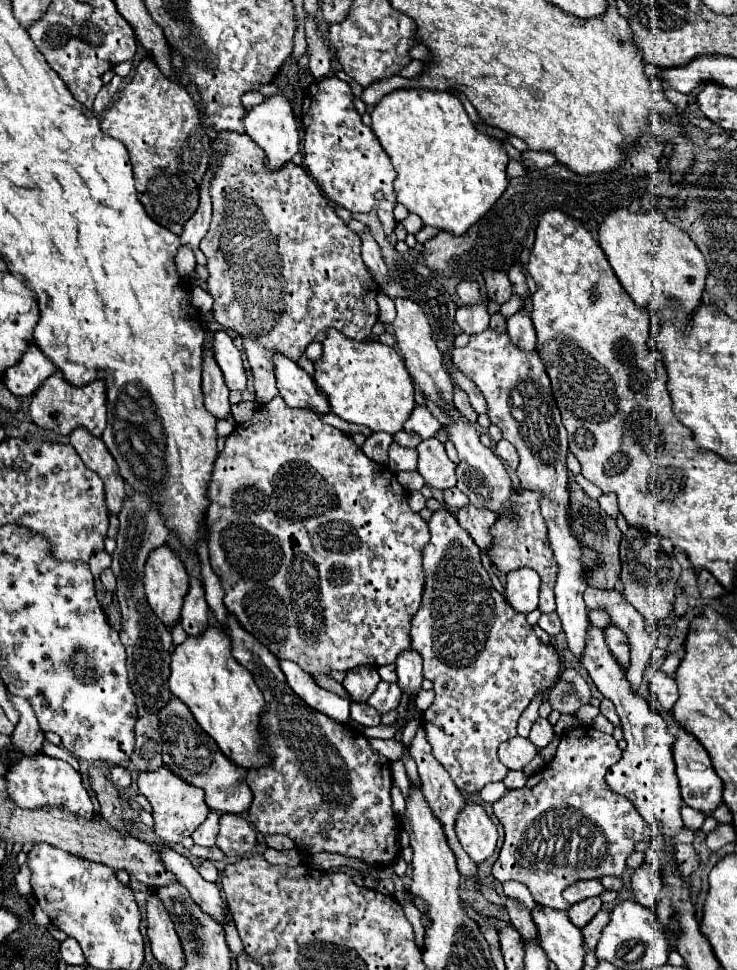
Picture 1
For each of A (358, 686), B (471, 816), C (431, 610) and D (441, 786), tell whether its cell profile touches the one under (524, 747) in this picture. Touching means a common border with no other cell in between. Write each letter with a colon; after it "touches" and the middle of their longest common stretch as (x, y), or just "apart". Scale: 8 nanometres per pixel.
A: apart
B: apart
C: touches (498, 755)
D: apart

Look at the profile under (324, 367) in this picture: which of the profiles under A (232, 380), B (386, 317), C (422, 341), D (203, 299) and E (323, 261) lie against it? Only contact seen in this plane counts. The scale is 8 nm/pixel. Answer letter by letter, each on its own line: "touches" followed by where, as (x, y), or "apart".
A: apart
B: apart
C: touches (404, 363)
D: apart
E: touches (343, 334)

